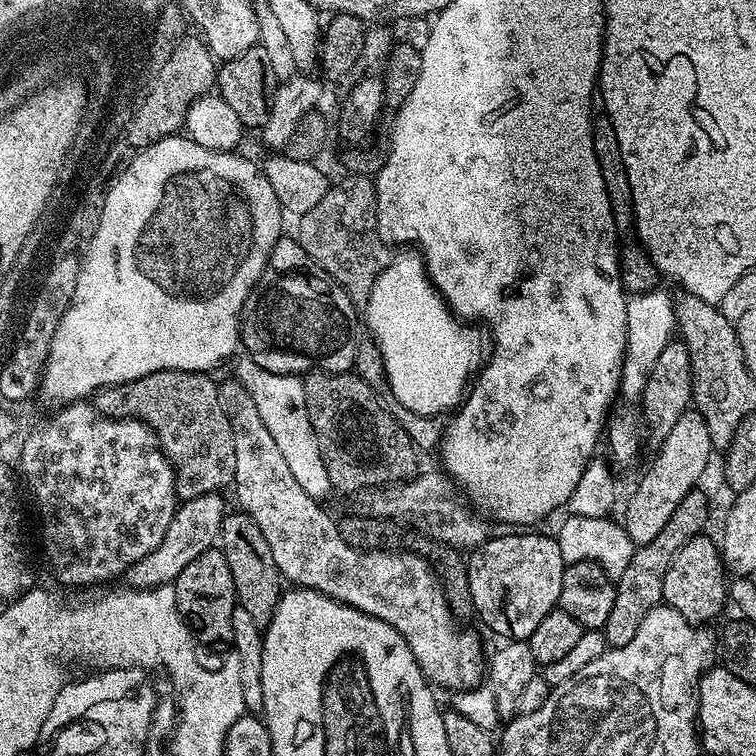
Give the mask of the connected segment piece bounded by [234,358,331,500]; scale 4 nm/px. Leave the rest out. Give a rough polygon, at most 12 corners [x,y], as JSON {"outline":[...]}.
{"outline":[[252,359],[235,379],[254,399],[294,480],[325,499],[331,480],[303,381]]}

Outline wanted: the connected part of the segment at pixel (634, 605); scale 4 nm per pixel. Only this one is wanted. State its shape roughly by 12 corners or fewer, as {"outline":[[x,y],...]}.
{"outline":[[693,490],[670,522],[635,549],[615,581],[603,626],[626,646],[664,599],[674,554],[705,531],[708,500]]}

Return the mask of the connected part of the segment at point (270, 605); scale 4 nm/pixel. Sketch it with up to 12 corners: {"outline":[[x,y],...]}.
{"outline":[[225,515],[218,544],[239,607],[275,610],[282,577],[258,522]]}

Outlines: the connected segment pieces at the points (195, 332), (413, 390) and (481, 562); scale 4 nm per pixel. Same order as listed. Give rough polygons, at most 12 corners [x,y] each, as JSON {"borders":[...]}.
{"borders":[[[187,135],[111,181],[39,395],[211,373],[282,239]],[[416,252],[364,305],[405,411],[455,409],[479,340]],[[493,535],[467,557],[472,608],[530,634],[560,603],[559,542]]]}

